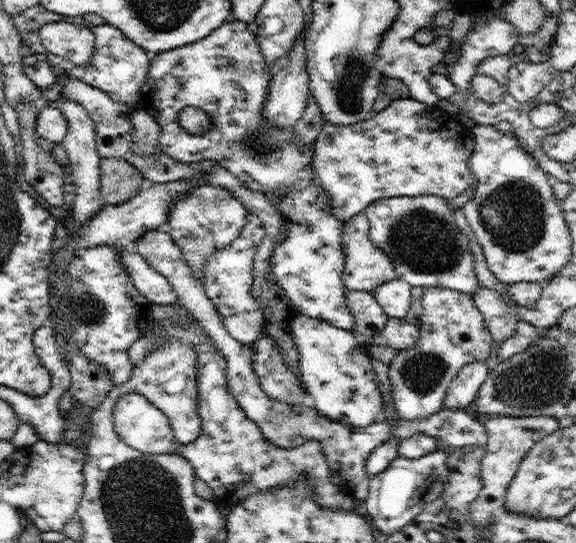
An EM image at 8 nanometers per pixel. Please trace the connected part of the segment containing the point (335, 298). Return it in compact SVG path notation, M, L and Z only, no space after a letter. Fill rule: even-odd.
M231 18L225 21L216 31L213 31L209 36L206 36L203 40L198 40L197 42L191 44L185 44L181 48L172 48L171 51L160 52L151 59L151 64L145 79L144 84L142 85L141 91L141 100L138 103L138 108L141 111L145 111L147 114L150 114L155 120L156 123L161 127L161 136L159 138L159 147L161 151L165 151L165 154L172 156L177 162L182 163L200 163L201 160L214 160L218 162L223 168L232 172L235 176L238 176L242 182L246 183L246 186L252 191L262 192L264 195L269 190L277 188L278 186L283 186L285 188L286 194L282 198L278 210L285 217L285 220L289 222L289 232L287 237L284 239L284 242L279 246L275 247L274 250L269 255L269 262L271 264L272 274L274 274L274 279L278 284L278 288L283 290L285 293L285 298L291 302L293 309L298 312L305 314L313 319L323 320L337 328L341 328L359 337L357 333L353 330L353 314L347 308L345 304L345 283L343 280L343 271L345 270L346 263L346 254L344 248L342 247L342 234L344 231L345 221L339 220L335 215L332 215L328 211L328 206L330 206L330 196L327 191L323 191L319 185L313 184L312 178L314 177L314 170L312 167L312 160L314 155L314 144L309 143L304 147L300 147L294 143L294 126L286 126L283 128L272 127L266 123L266 118L262 117L262 110L264 110L265 101L267 98L267 91L269 91L269 84L272 79L271 69L268 67L268 64L265 62L264 56L260 51L260 44L257 42L255 32L252 29L251 24L246 24L242 20L237 20ZM185 107L195 107L198 110L201 110L203 114L210 116L211 127L207 129L206 132L193 136L189 134L184 128L181 128L181 125L178 121L178 116L180 110Z

